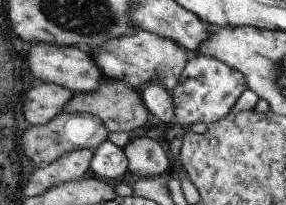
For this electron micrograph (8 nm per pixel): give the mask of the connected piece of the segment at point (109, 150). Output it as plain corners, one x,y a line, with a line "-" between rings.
105,140
97,149
94,149
89,170
91,174
95,174
101,179
115,181
127,173
128,165
129,161
124,149

